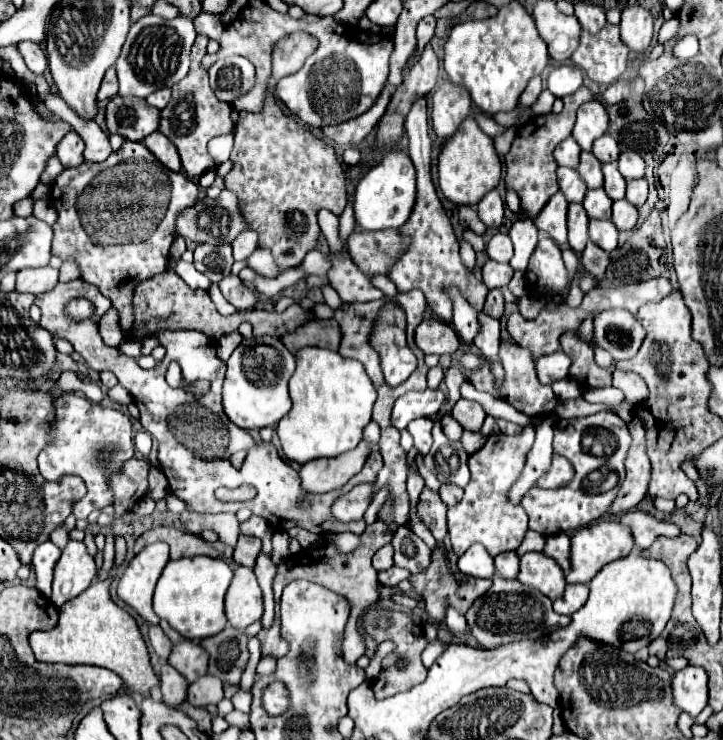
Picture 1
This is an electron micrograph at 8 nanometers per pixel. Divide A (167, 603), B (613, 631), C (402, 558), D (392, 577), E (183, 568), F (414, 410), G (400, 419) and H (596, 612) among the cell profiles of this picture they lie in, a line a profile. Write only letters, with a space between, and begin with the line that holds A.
A E
B H
C
D
F G

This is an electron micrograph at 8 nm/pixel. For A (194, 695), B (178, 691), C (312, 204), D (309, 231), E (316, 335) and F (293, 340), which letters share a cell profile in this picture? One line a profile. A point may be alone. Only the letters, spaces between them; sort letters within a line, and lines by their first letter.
A
B
C D
E F

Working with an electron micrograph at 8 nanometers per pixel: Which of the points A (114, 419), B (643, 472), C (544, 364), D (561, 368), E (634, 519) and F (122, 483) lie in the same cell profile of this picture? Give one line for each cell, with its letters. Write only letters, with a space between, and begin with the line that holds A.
A
B
C D
E
F

